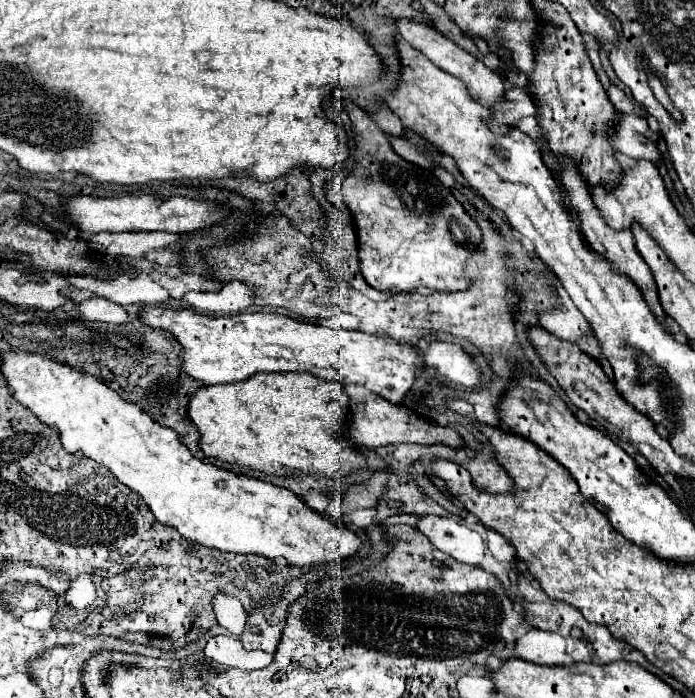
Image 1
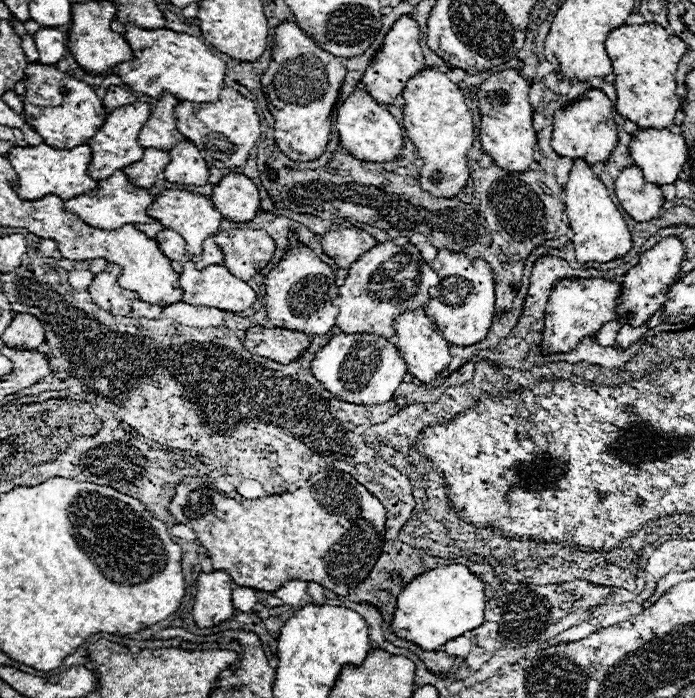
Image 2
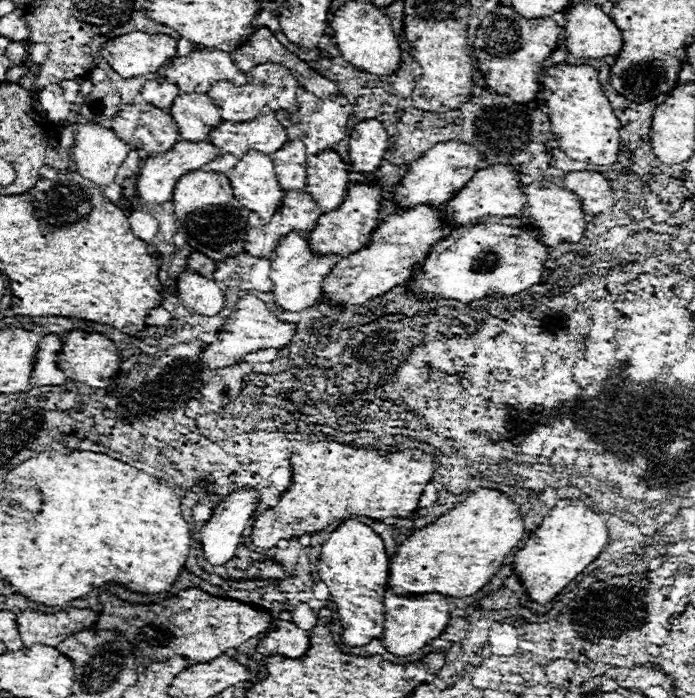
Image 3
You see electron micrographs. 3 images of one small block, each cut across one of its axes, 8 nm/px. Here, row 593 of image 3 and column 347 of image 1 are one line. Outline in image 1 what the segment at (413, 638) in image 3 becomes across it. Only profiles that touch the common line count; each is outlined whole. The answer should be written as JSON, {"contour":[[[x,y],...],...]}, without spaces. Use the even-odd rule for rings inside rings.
{"contour":[[[348,384],[344,386],[344,392],[350,396],[350,412],[352,412],[352,422],[350,422],[350,432],[348,438],[362,448],[380,448],[380,446],[388,446],[388,444],[444,444],[450,448],[462,448],[464,446],[464,438],[454,430],[454,428],[444,428],[438,426],[434,422],[430,422],[428,418],[420,416],[414,408],[408,408],[404,404],[390,404],[388,400],[384,400],[378,394],[368,392],[362,386],[354,386]]]}

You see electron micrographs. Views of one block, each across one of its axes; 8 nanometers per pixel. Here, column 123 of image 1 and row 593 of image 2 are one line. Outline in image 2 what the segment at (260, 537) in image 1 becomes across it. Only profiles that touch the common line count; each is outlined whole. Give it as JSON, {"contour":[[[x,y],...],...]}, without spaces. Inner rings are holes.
{"contour":[[[452,564],[424,572],[416,576],[410,584],[406,584],[406,588],[402,588],[402,592],[396,598],[396,612],[390,628],[398,638],[414,642],[422,650],[440,650],[440,646],[444,646],[448,640],[478,628],[482,622],[484,622],[484,584],[466,566]]]}

